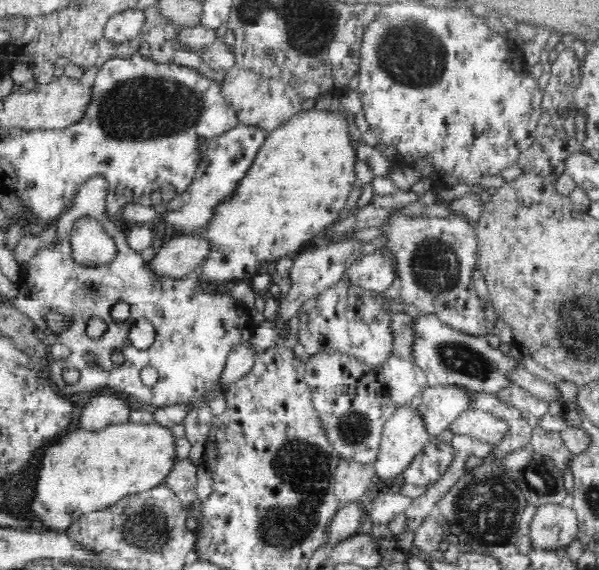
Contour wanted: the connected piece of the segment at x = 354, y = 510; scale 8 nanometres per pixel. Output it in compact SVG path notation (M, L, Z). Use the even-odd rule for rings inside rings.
M358 501L342 504L329 523L329 547L357 534L363 516Z

